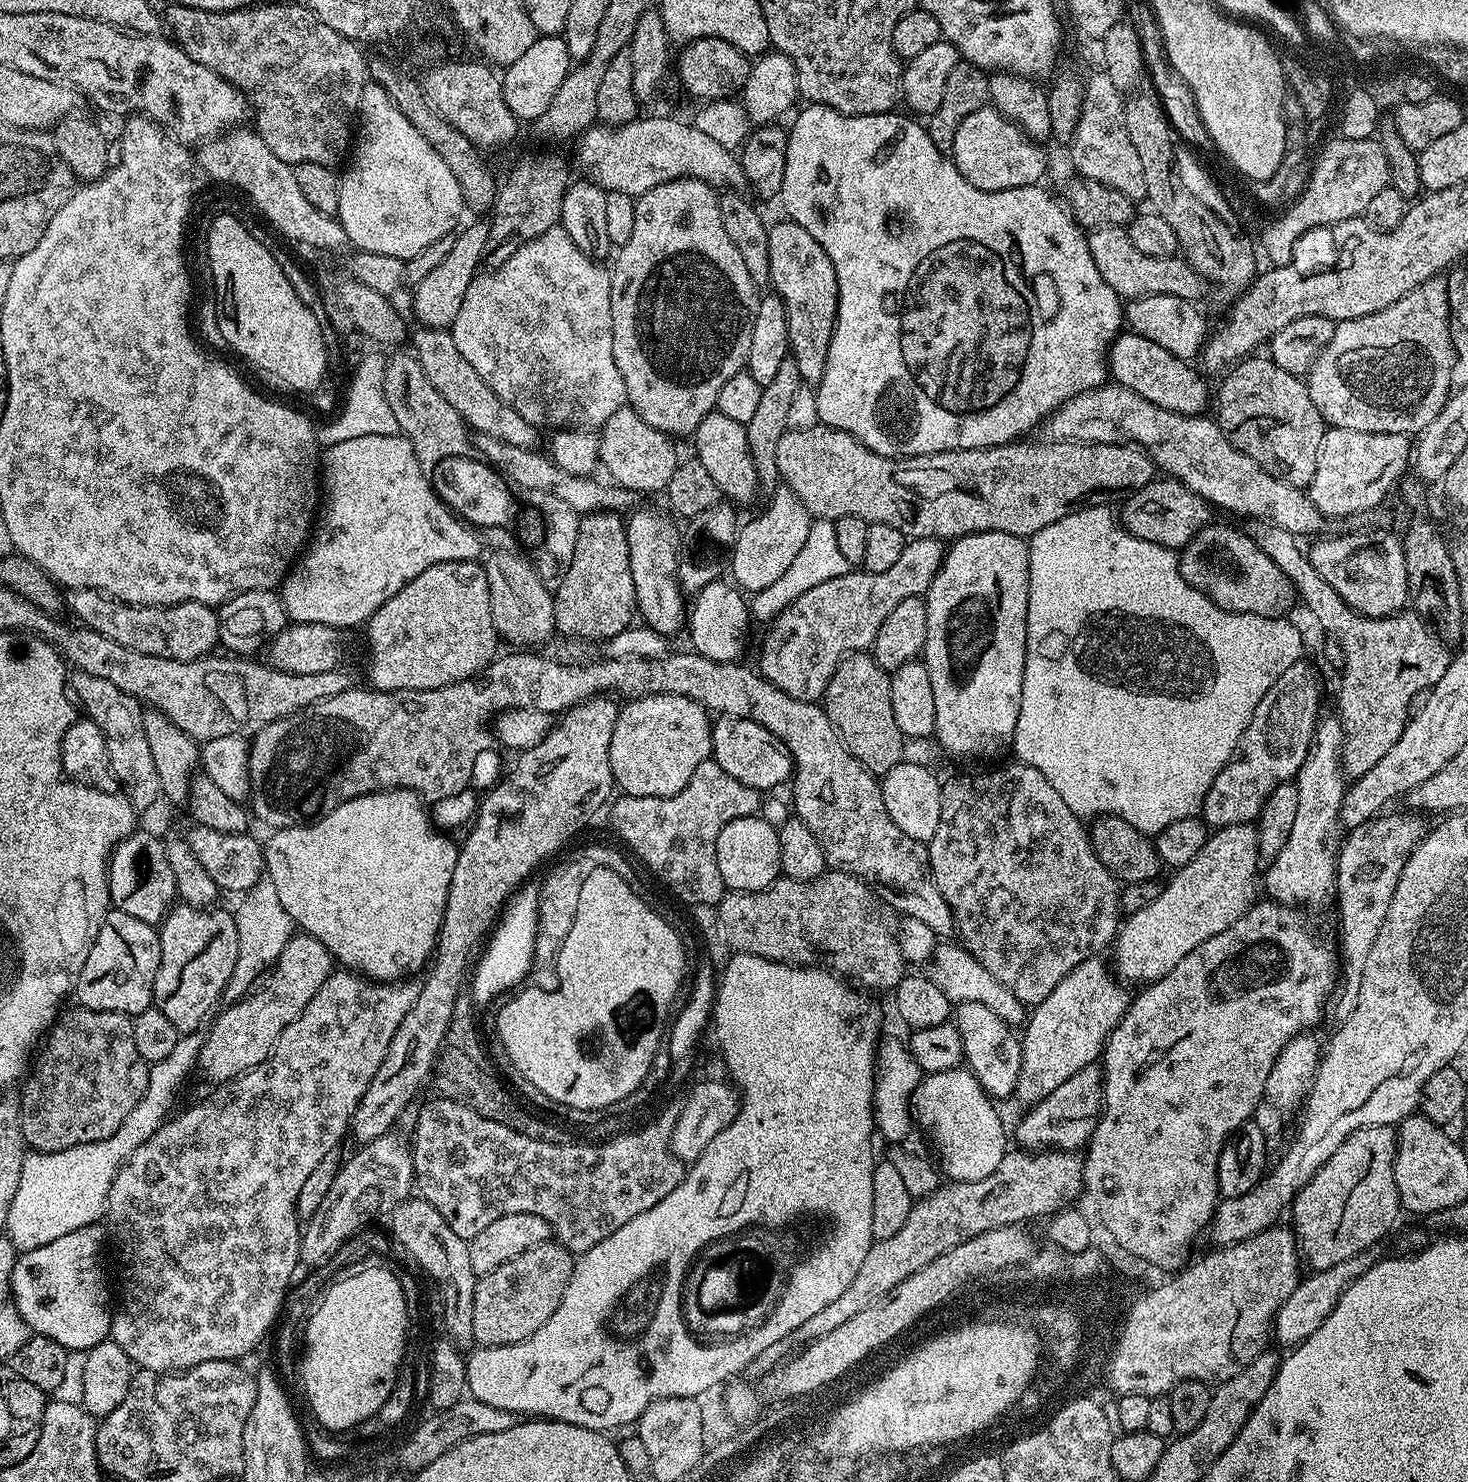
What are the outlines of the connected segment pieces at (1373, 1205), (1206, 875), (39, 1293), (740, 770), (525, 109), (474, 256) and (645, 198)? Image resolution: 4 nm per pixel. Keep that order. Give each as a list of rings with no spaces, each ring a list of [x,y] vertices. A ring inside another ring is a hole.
[[[1390,1124],[1366,1126],[1362,1130],[1354,1130],[1326,1158],[1326,1162],[1316,1171],[1314,1178],[1298,1190],[1298,1194],[1290,1205],[1292,1221],[1290,1227],[1296,1234],[1296,1246],[1301,1261],[1309,1264],[1312,1272],[1321,1272],[1330,1266],[1338,1266],[1338,1262],[1346,1262],[1346,1258],[1354,1258],[1360,1252],[1375,1249],[1376,1243],[1392,1228],[1392,1223],[1402,1216],[1398,1186],[1394,1182],[1394,1158],[1396,1157],[1396,1128]]]
[[[1252,824],[1215,829],[1206,846],[1198,850],[1198,858],[1179,869],[1150,906],[1142,906],[1121,923],[1114,941],[1115,975],[1121,981],[1133,980],[1140,984],[1136,986],[1147,986],[1170,974],[1194,946],[1214,938],[1214,934],[1222,934],[1226,926],[1234,926],[1257,899],[1259,864],[1258,840]]]
[[[94,1223],[17,1257],[11,1272],[12,1303],[35,1335],[53,1338],[69,1351],[83,1352],[109,1337],[112,1304],[99,1266],[103,1242],[105,1229]]]
[[[720,716],[713,723],[711,759],[715,760],[718,766],[722,766],[722,770],[726,770],[726,774],[730,774],[730,778],[738,778],[738,782],[757,790],[779,789],[776,788],[779,784],[787,785],[794,775],[792,755],[786,745],[774,733],[766,730],[766,726],[758,726],[758,722],[740,720],[737,716]]]
[[[537,35],[534,46],[528,47],[514,63],[503,69],[500,81],[502,94],[506,98],[506,106],[510,106],[517,121],[535,122],[542,114],[546,114],[546,106],[554,102],[554,94],[558,94],[558,86],[562,86],[573,64],[563,35]]]
[[[487,223],[466,224],[455,233],[456,241],[450,254],[446,254],[442,263],[430,270],[430,274],[426,274],[422,282],[414,285],[413,292],[416,293],[412,296],[412,312],[420,319],[419,323],[423,327],[451,329],[454,318],[458,318],[462,298],[466,298],[466,286],[470,286],[472,279],[478,275],[480,259],[488,248],[488,240],[490,241],[490,228]]]
[[[671,180],[662,182],[662,186],[654,186],[646,194],[636,200],[634,210],[634,234],[630,234],[630,242],[619,245],[615,253],[616,261],[610,264],[610,314],[614,330],[614,362],[618,362],[618,372],[622,374],[622,382],[626,382],[627,407],[633,408],[648,426],[654,430],[667,432],[673,437],[691,437],[695,433],[698,422],[706,418],[706,414],[714,411],[718,402],[718,393],[722,386],[734,378],[748,363],[750,350],[750,334],[754,334],[754,318],[758,314],[761,293],[758,286],[750,278],[750,270],[742,262],[742,254],[738,254],[738,246],[730,242],[726,234],[726,226],[722,226],[720,198],[717,189],[701,180]]]

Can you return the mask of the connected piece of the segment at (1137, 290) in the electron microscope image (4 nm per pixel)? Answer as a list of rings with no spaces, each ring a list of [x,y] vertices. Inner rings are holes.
[[[1093,228],[1087,233],[1090,246],[1090,258],[1094,258],[1094,266],[1098,266],[1098,274],[1114,290],[1117,296],[1125,301],[1137,300],[1143,296],[1166,294],[1183,300],[1199,301],[1199,296],[1206,289],[1206,281],[1189,266],[1187,260],[1179,255],[1166,258],[1150,258],[1150,254],[1142,254],[1130,242],[1127,231],[1118,228]]]

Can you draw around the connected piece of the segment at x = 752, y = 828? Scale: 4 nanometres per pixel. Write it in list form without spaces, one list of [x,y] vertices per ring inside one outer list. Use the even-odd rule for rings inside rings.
[[[759,814],[726,822],[722,834],[718,834],[716,853],[718,874],[722,874],[725,889],[733,892],[757,892],[771,886],[781,875],[780,833]]]

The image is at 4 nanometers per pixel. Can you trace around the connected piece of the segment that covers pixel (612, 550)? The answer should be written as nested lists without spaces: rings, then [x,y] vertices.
[[[591,512],[581,515],[578,526],[578,542],[574,545],[574,558],[559,577],[560,585],[554,588],[554,622],[562,637],[573,636],[576,640],[600,640],[606,642],[614,634],[633,627],[632,612],[637,611],[634,578],[630,578],[630,550],[626,520],[619,512]]]

